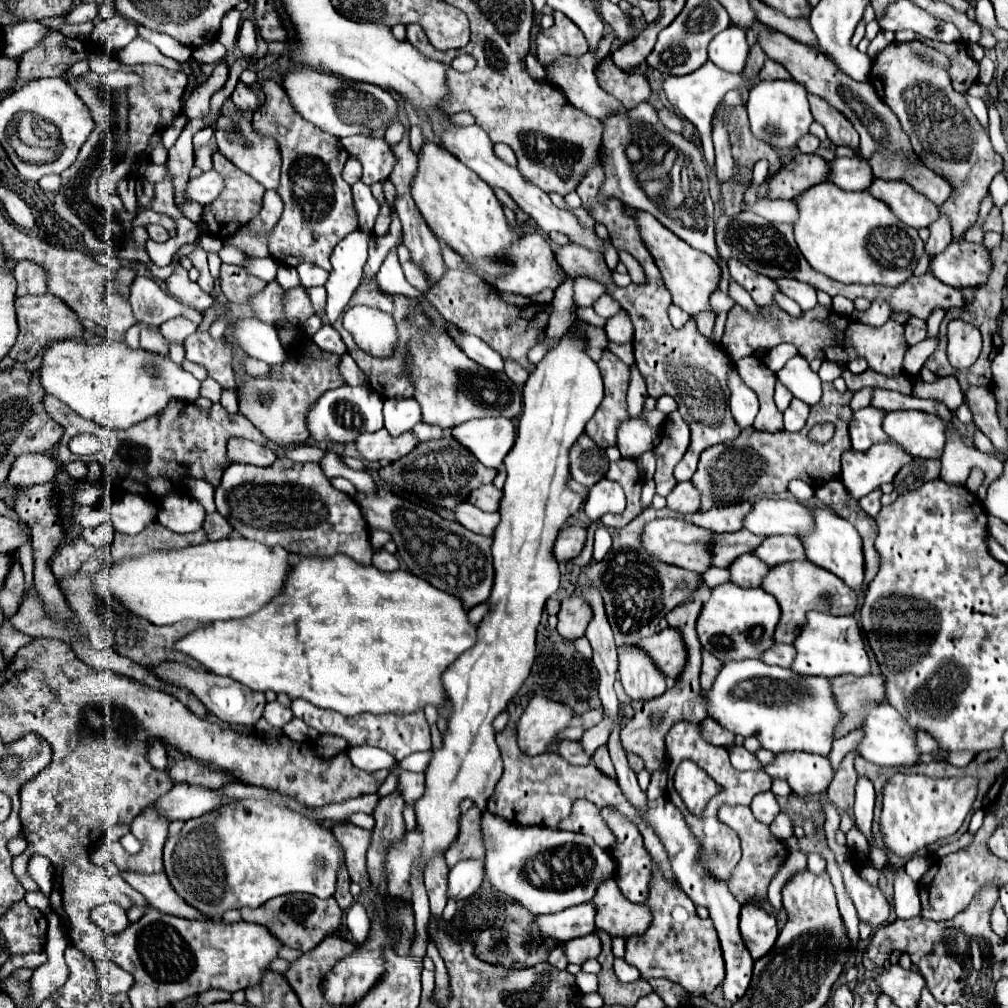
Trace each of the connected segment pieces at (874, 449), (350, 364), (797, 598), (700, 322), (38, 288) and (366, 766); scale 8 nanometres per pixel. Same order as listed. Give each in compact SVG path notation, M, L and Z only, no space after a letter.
M896 443L872 445L868 451L848 449L842 453L840 479L850 497L860 499L884 483L892 483L894 475L912 461L912 457Z
M348 353L341 356L339 370L348 385L368 386L368 378L366 375L364 375L364 373L360 370L356 362Z
M808 559L788 561L788 563L782 563L782 565L768 569L760 587L766 593L774 595L780 609L782 609L780 621L778 621L776 631L774 631L776 643L792 643L796 637L796 629L800 633L800 627L804 623L804 613L808 613L808 611L822 611L822 613L830 613L830 615L852 615L856 611L856 605L858 605L854 589L850 589L834 573L824 571L822 567L810 563Z
M698 313L698 315L694 315L694 321L696 321L696 325L698 325L698 329L700 329L700 333L704 335L704 337L710 337L712 335L712 329L714 329L714 315L712 313Z
M18 261L12 269L18 289L16 295L46 295L48 293L48 273L44 275L42 265L34 265L34 261Z
M358 747L358 749L348 749L348 755L352 763L364 771L376 771L376 769L396 769L396 759L376 747Z

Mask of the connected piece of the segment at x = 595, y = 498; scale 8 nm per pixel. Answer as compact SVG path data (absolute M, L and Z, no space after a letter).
M600 479L590 489L584 513L592 523L596 523L604 513L622 513L624 507L626 507L626 497L622 487L608 479Z

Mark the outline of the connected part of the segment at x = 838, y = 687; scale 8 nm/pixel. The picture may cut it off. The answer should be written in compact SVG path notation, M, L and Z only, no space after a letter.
M838 675L830 679L834 701L842 713L842 721L834 729L834 739L848 735L856 729L864 717L864 701L884 701L884 677L882 675Z

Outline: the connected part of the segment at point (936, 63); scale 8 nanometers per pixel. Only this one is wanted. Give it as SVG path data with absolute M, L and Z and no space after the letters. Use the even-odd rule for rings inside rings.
M892 43L874 59L870 83L900 119L914 153L926 167L952 185L952 197L940 207L940 211L950 217L954 239L960 239L966 229L976 223L978 207L988 195L994 175L1002 173L1004 161L994 153L988 131L982 129L964 101L964 95L952 89L948 67L950 63L944 61L944 55L940 57L938 51L924 43ZM924 57L928 57L928 61Z

